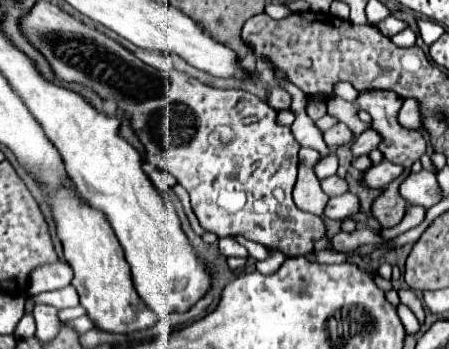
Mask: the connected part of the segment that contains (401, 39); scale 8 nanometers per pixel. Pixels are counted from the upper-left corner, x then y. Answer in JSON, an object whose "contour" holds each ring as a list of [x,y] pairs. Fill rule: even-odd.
{"contour":[[[405,28],[405,30],[401,30],[399,34],[395,34],[391,40],[397,44],[397,46],[413,46],[415,44],[415,32],[411,30],[411,28]]]}

